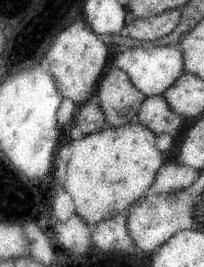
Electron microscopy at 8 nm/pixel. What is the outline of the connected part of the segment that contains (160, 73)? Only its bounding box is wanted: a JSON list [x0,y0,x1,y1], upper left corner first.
[114,44,185,97]

